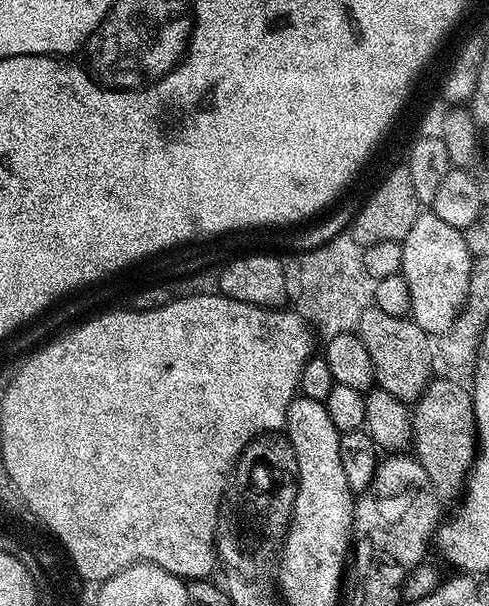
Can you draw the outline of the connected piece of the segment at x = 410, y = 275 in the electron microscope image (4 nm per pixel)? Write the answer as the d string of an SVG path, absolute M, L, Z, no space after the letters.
M403 250L400 275L404 277L409 291L411 319L426 334L445 332L455 322L469 294L472 270L473 266L463 266L459 256L453 258L449 254L441 254L439 258L439 250Z

